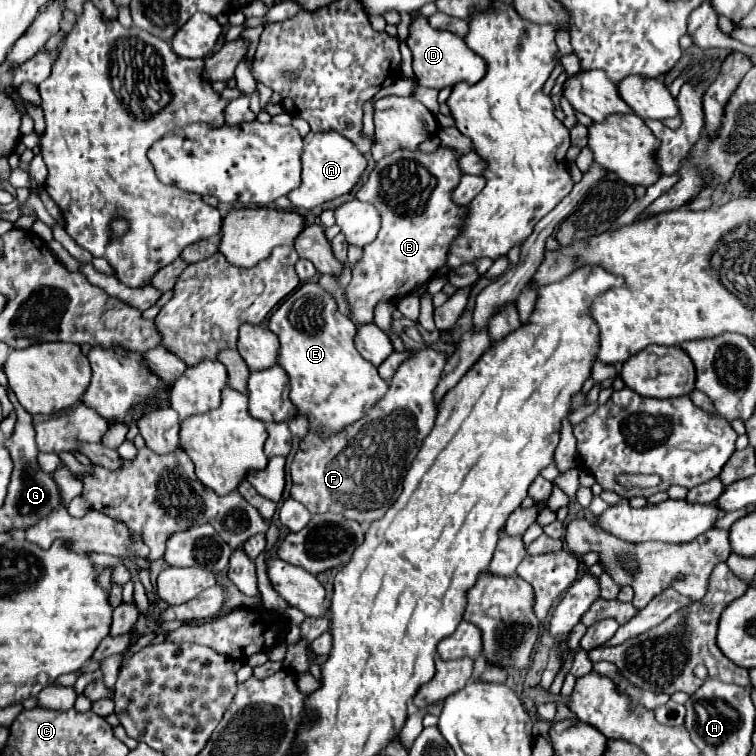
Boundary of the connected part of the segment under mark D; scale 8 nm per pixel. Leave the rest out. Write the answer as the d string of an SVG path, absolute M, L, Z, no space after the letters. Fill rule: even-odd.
M421 14L413 18L413 22L409 24L407 46L413 52L413 72L419 84L425 88L441 90L445 86L455 86L457 82L463 82L463 80L469 84L475 84L487 72L485 62L473 50L469 50L469 46L461 38L457 38L455 34L449 34L447 30L431 28L427 18Z

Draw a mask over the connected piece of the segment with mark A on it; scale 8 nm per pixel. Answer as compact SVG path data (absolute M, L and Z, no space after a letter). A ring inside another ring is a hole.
M309 132L303 138L301 162L303 162L301 186L287 194L289 202L295 208L315 208L315 206L321 206L323 202L329 202L337 196L347 194L359 182L367 166L365 156L337 132L323 132L323 134Z

